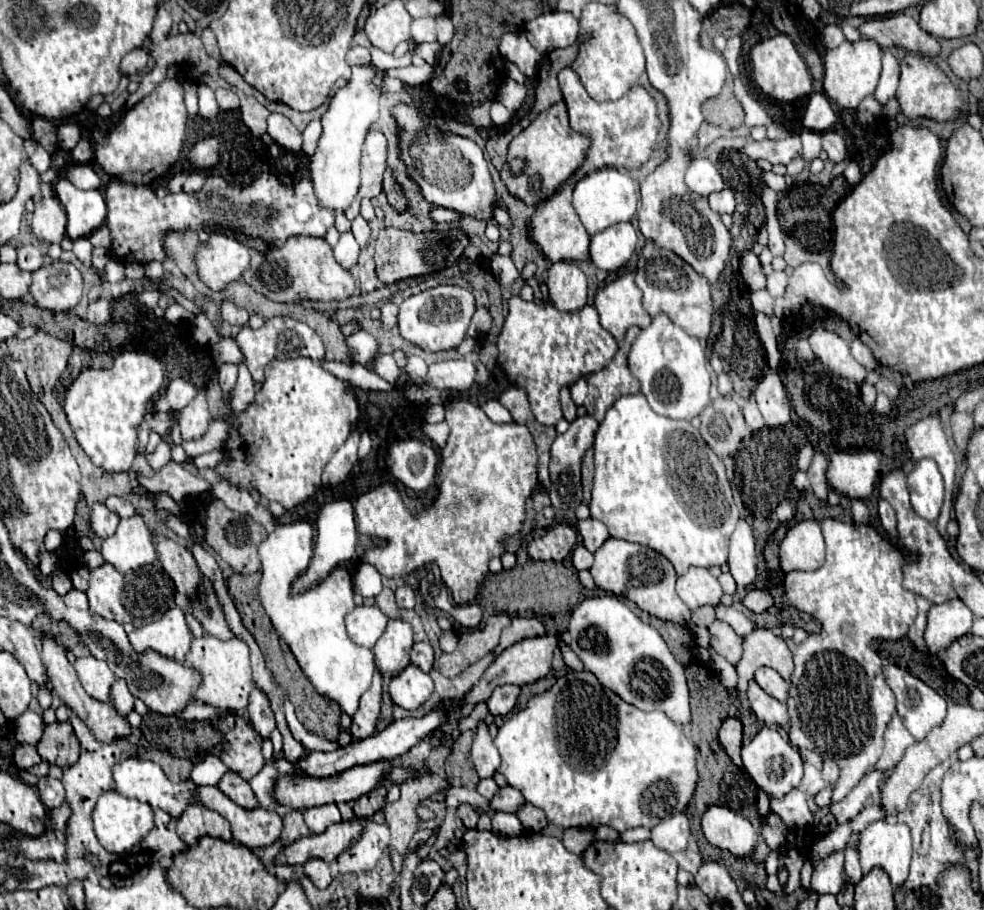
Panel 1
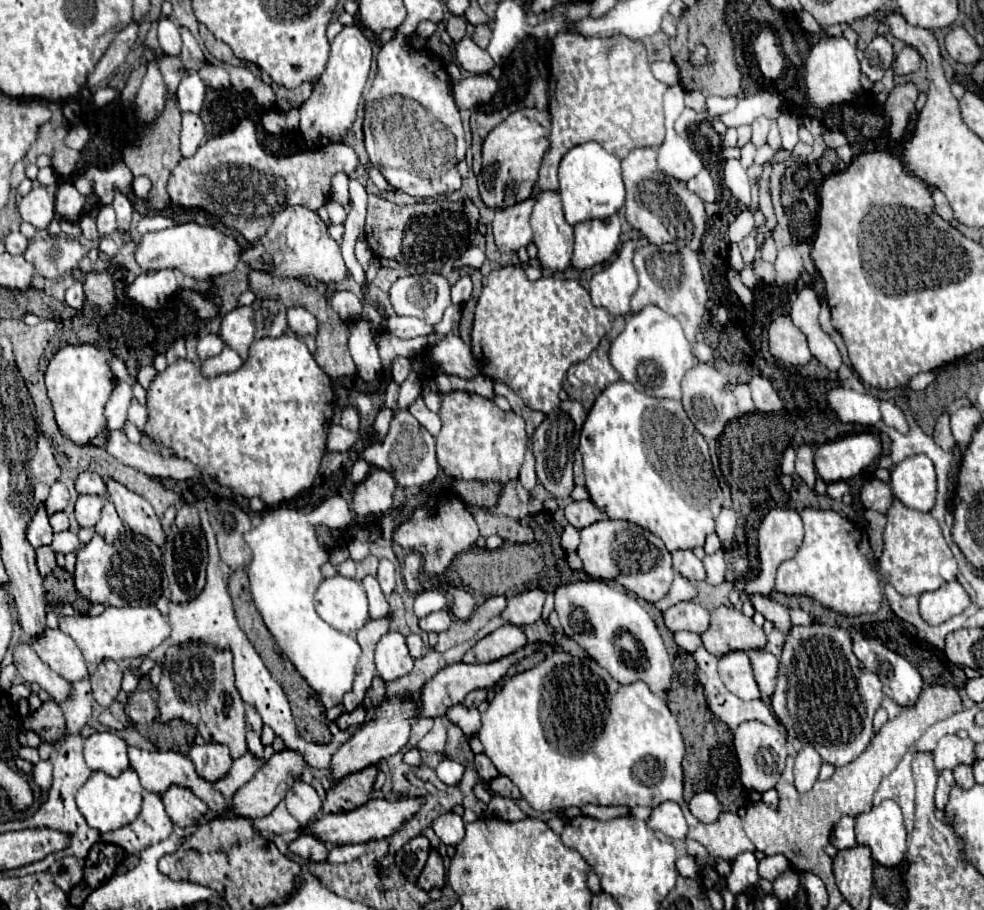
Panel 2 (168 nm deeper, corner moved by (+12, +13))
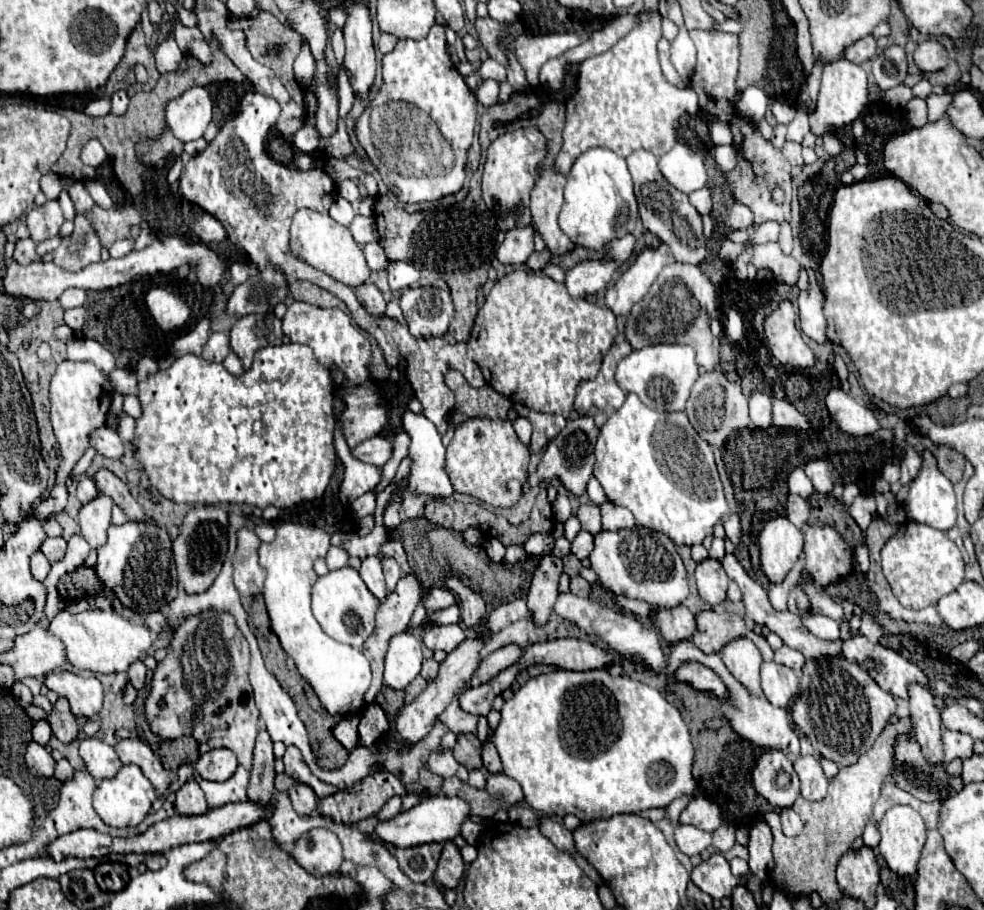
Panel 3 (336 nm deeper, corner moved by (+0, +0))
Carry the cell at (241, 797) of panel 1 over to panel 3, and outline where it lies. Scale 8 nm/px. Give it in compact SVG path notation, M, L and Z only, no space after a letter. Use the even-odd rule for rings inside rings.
M220 747L220 749L210 749L208 753L200 755L194 767L208 781L226 781L234 775L238 761L236 761L234 751Z

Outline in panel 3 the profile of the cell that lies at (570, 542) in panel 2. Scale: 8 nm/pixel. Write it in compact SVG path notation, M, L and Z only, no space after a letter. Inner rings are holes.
M580 529L580 533L572 541L572 553L582 561L592 553L592 549L594 549L594 535Z

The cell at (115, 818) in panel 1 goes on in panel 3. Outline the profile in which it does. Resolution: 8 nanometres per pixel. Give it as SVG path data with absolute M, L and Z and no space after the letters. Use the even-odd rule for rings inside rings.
M122 765L122 769L112 779L102 779L94 791L94 809L100 819L110 827L134 827L138 825L152 807L156 799L154 785L144 777L138 765Z

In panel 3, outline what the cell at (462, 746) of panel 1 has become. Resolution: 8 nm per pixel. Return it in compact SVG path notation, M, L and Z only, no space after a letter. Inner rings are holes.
M464 733L458 735L452 755L460 765L464 765L470 771L470 769L482 769L480 751L482 751L482 743L478 741L478 737L474 733Z

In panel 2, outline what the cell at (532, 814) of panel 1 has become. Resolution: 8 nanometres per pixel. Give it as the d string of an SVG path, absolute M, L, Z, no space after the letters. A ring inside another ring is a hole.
M498 776L498 780L492 780L490 782L490 788L492 788L494 794L504 796L504 798L510 798L510 800L520 800L522 798L520 790L510 780L506 780L506 776Z

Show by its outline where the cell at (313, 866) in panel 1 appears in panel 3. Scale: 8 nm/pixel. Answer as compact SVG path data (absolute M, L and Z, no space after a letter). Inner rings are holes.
M316 827L304 833L296 843L292 857L312 875L332 875L338 873L342 865L342 845L334 831Z

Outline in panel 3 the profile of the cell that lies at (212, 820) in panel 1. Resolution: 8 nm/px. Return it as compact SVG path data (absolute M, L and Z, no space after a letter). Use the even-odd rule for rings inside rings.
M186 781L174 793L174 807L180 815L202 815L208 811L208 803L204 791L196 781Z

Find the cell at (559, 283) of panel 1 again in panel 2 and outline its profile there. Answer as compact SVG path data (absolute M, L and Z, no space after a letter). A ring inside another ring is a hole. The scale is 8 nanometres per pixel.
M556 192L538 194L530 222L542 270L556 274L570 268L574 252L572 226L564 220L562 202Z

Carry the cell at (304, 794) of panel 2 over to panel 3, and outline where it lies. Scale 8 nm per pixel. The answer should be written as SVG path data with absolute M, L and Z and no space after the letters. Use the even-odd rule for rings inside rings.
M296 783L288 789L288 795L290 795L290 801L292 801L292 807L296 809L298 815L310 815L316 811L316 805L318 805L318 797L314 795L314 791L304 785L304 783Z

